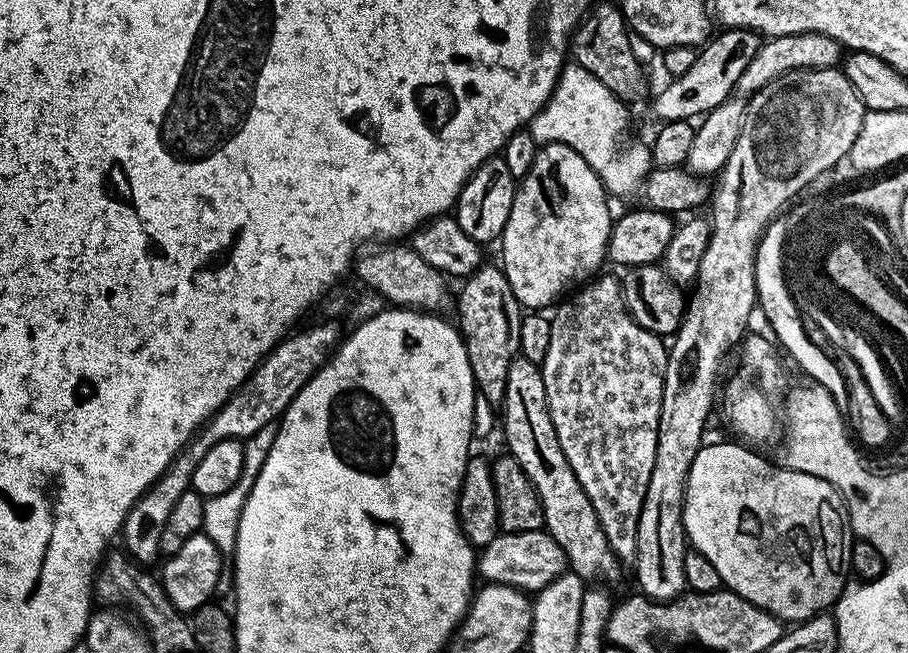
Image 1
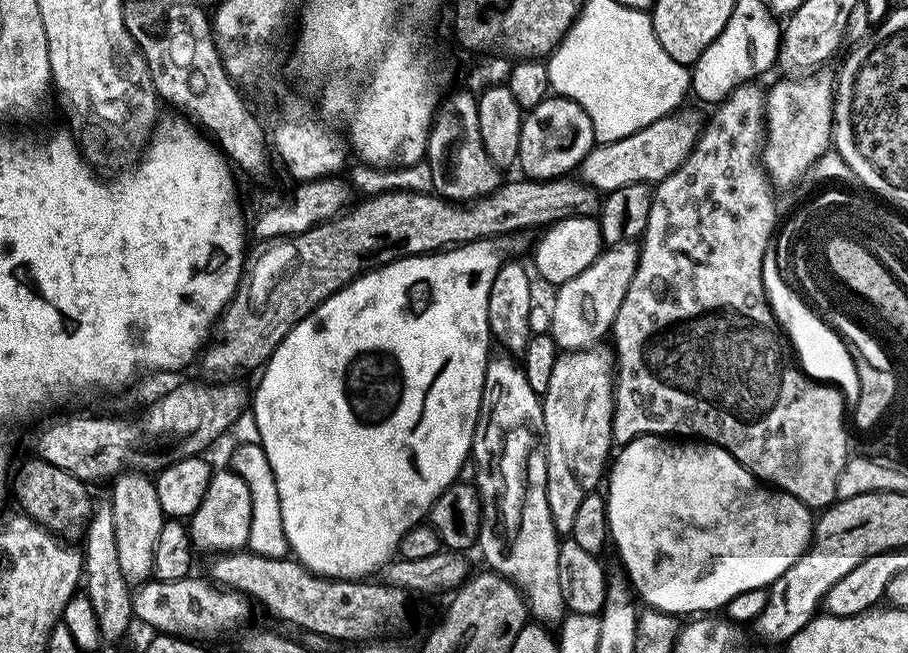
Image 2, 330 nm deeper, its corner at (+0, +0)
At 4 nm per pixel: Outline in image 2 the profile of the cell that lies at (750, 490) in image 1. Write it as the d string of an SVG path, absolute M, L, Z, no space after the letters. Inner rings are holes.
M639 436L623 445L615 453L614 459L610 464L610 471L606 476L606 488L608 484L608 492L606 491L606 499L608 502L608 535L610 537L611 547L616 547L616 552L620 555L620 564L624 567L623 575L626 577L633 593L649 608L657 608L659 612L668 612L671 616L677 618L692 618L697 614L712 614L717 610L715 608L723 609L730 602L730 598L734 598L738 594L742 594L742 590L754 590L755 588L768 588L776 581L782 574L786 574L786 570L790 570L790 566L794 566L794 562L798 562L798 558L812 543L812 530L814 527L814 512L813 509L807 508L801 500L796 496L791 496L788 492L781 492L771 486L765 486L761 481L757 480L756 476L750 470L746 470L746 466L742 466L742 462L738 462L728 453L726 449L717 444L709 444L699 438L669 438L668 436Z

